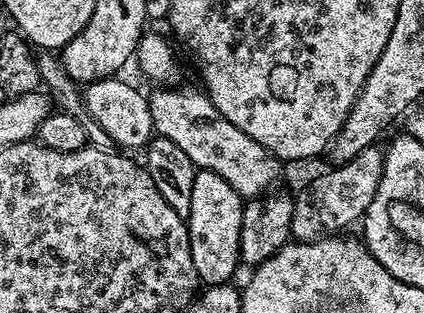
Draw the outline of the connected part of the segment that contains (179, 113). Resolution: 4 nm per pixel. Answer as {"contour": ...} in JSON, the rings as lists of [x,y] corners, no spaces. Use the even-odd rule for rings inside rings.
{"contour":[[[181,86],[157,89],[148,96],[154,132],[175,141],[175,145],[179,145],[179,149],[191,157],[197,168],[218,174],[243,200],[266,194],[272,188],[269,186],[281,175],[282,160],[269,154],[269,150],[259,145],[259,141],[247,137],[243,129],[235,129],[235,125],[231,125],[231,121],[227,121],[227,117],[215,109],[204,90]]]}

